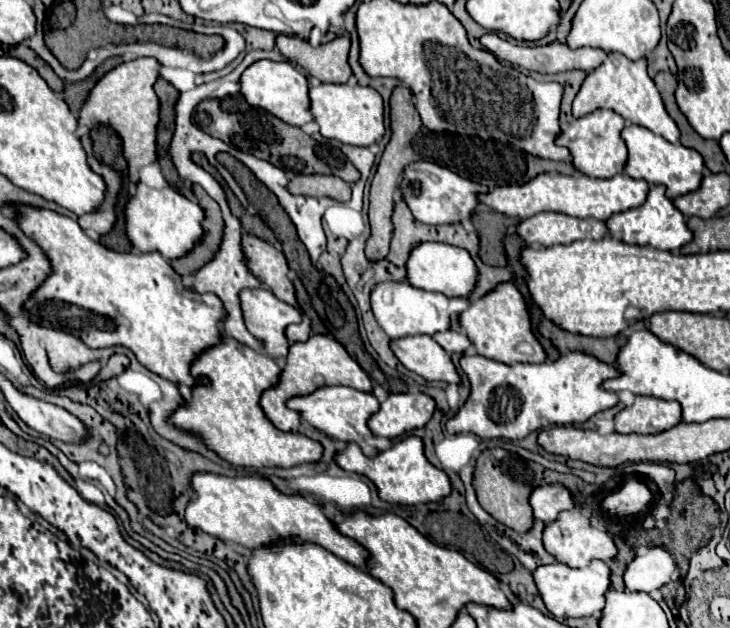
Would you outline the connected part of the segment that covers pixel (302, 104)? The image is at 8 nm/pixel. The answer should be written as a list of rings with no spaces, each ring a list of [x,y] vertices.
[[[256,61],[254,65],[250,65],[240,79],[242,85],[242,95],[246,97],[246,101],[254,107],[262,107],[266,111],[270,111],[272,115],[276,115],[278,119],[290,123],[290,125],[298,125],[302,127],[304,123],[312,121],[312,113],[310,113],[310,99],[308,99],[308,77],[302,69],[298,69],[296,65],[288,63],[288,61]]]

